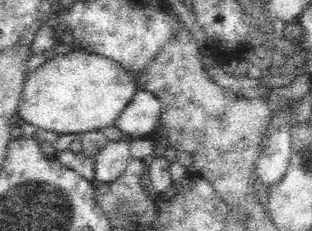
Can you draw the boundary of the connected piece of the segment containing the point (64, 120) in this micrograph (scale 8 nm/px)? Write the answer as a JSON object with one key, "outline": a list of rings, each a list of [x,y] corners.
{"outline":[[[74,47],[72,52],[53,56],[39,67],[28,71],[16,116],[19,122],[28,122],[38,129],[51,131],[54,135],[98,131],[102,127],[115,125],[116,118],[132,100],[136,91],[133,77],[117,62]]]}

